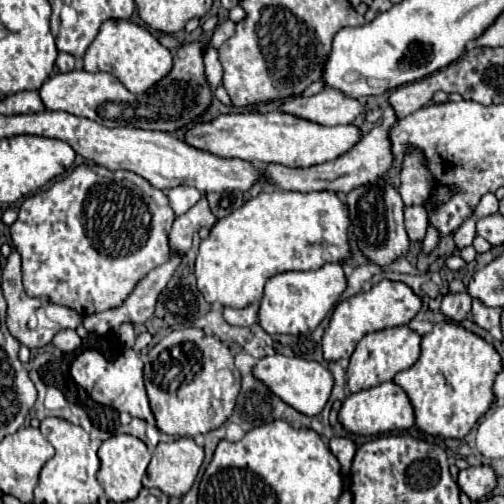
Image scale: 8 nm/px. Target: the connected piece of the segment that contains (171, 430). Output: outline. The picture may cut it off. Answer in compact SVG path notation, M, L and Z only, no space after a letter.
M190 327L172 331L148 351L144 385L156 427L172 437L194 437L218 429L232 415L240 391L240 371L222 341Z

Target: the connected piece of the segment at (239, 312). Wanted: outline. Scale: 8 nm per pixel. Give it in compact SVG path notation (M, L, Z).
M252 303L252 305L244 307L244 309L226 307L226 309L224 309L224 319L226 319L230 325L250 327L252 323L258 321L258 307L260 307L260 303Z

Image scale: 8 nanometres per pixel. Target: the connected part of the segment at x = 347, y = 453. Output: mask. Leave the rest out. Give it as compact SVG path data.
M332 437L330 443L328 443L328 447L330 447L332 455L340 461L342 475L344 477L350 477L350 469L354 459L354 453L356 453L356 445L348 437Z

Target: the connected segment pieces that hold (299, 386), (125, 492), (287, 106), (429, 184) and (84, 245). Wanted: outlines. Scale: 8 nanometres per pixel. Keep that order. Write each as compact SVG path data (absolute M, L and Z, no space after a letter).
M286 355L262 357L252 367L252 375L258 381L266 383L266 387L270 387L270 391L274 391L274 395L278 395L284 403L288 403L296 411L310 415L310 417L318 415L324 409L324 405L330 397L332 385L334 385L332 373L324 365L320 365L316 361L306 361L302 357L286 357Z
M113 434L100 445L98 459L100 459L100 471L96 479L102 485L107 500L120 503L120 501L136 499L142 489L142 477L150 463L150 451L146 449L146 445L138 437L129 434Z
M332 87L324 89L314 97L300 95L300 97L288 99L282 105L282 111L320 125L352 123L358 117L358 113L362 113L364 109L366 109L366 101L350 99L348 95L342 95L342 91Z
M410 147L410 151L406 151L398 181L398 191L404 205L422 205L428 199L434 187L434 179L430 179L426 159L422 159L422 151L418 151L416 147Z
M86 163L78 165L50 189L28 197L10 227L12 243L22 255L24 289L30 297L48 297L52 303L70 307L82 317L120 307L136 283L170 257L168 233L174 219L176 215L166 193L152 187L144 177L132 171L108 171Z

